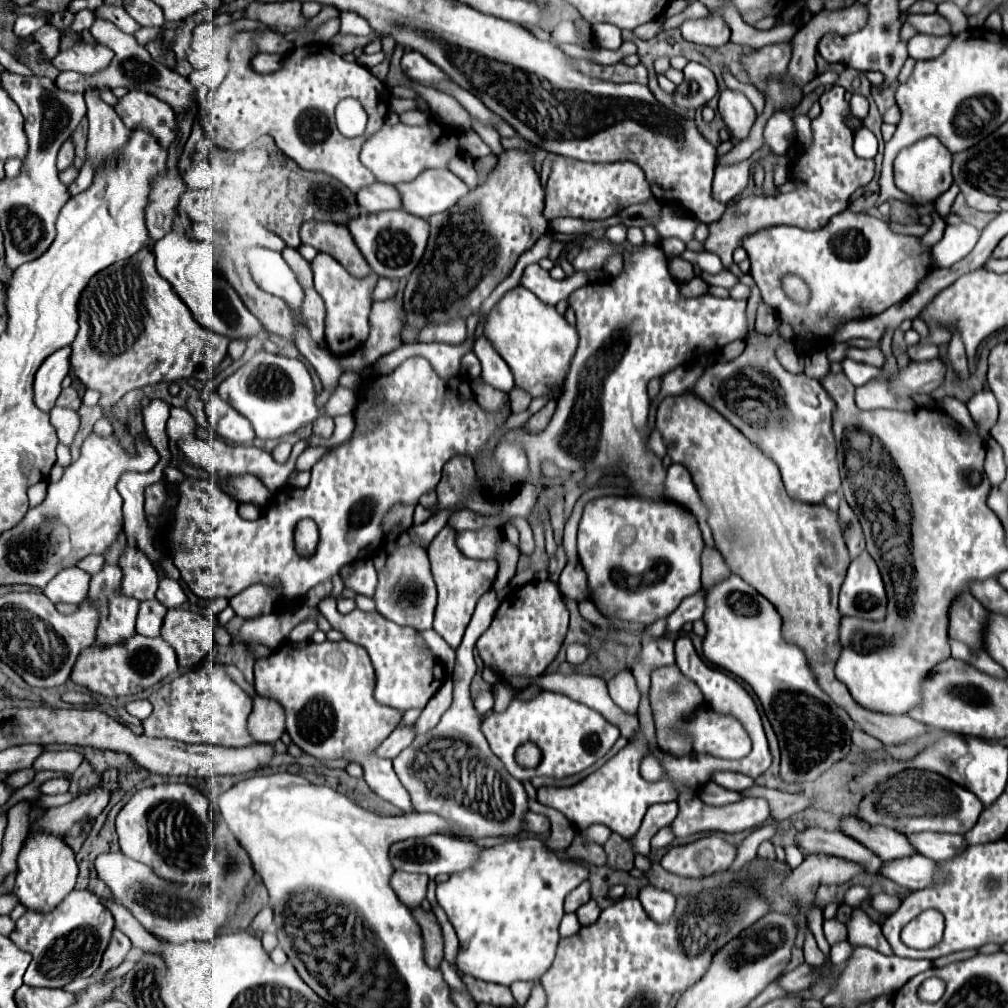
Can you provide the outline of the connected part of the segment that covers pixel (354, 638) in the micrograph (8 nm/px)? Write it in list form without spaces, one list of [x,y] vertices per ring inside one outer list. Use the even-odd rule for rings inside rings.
[[[331,597],[322,600],[317,608],[335,630],[343,632],[347,640],[363,646],[371,656],[377,672],[377,702],[407,712],[411,708],[425,708],[429,698],[441,688],[445,680],[445,670],[431,652],[423,650],[425,640],[415,628],[401,628],[377,612],[369,614],[363,610],[353,610],[351,614],[343,616],[337,610],[336,599]]]

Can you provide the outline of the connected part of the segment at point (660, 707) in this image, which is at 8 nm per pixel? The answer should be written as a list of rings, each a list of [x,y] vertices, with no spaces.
[[[671,664],[671,666],[663,666],[663,668],[653,670],[649,700],[651,700],[651,710],[653,710],[653,716],[655,716],[659,748],[663,748],[665,752],[675,754],[675,756],[689,754],[691,752],[691,742],[681,738],[675,732],[675,728],[677,728],[677,724],[681,724],[685,720],[687,714],[691,714],[703,702],[701,690],[693,682],[687,682],[687,678],[683,678],[683,674],[679,674],[679,668],[675,664]]]

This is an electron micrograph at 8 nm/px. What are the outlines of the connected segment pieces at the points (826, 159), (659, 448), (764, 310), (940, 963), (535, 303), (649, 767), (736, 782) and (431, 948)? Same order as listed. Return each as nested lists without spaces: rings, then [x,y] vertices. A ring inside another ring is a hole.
[[[833,86],[827,92],[823,92],[823,96],[819,98],[821,116],[811,122],[811,126],[813,126],[813,146],[809,150],[803,150],[791,164],[791,180],[795,180],[795,184],[797,184],[795,192],[777,194],[775,198],[741,198],[733,206],[727,206],[725,214],[717,222],[709,224],[709,236],[703,242],[705,252],[717,254],[726,269],[729,269],[729,266],[734,263],[733,252],[735,252],[735,248],[741,246],[745,236],[755,234],[755,232],[759,232],[759,230],[763,230],[767,226],[797,226],[797,228],[803,228],[803,230],[821,228],[821,226],[825,226],[829,222],[831,216],[843,212],[849,206],[849,196],[857,188],[871,182],[871,178],[873,178],[873,160],[863,160],[853,152],[853,132],[843,122],[845,116],[849,114],[849,104],[845,104],[843,96],[845,96],[845,88]]]
[[[653,428],[653,432],[651,432],[649,448],[651,448],[659,458],[663,458],[663,456],[665,456],[665,444],[663,444],[663,438],[661,438],[661,434],[659,434],[659,430],[657,430],[657,428]]]
[[[761,302],[761,304],[759,304],[759,310],[757,310],[755,330],[761,332],[761,334],[771,334],[771,332],[777,330],[777,328],[779,328],[779,320],[773,318],[773,310]]]
[[[967,951],[956,952],[933,961],[934,967],[943,967],[945,965],[967,959]]]
[[[517,286],[505,292],[505,296],[487,314],[483,336],[509,364],[519,388],[531,392],[533,396],[547,394],[553,400],[561,394],[563,380],[579,344],[579,336],[577,330],[571,328],[563,316],[557,314],[555,306],[543,304],[527,288]]]
[[[647,754],[641,762],[641,774],[647,780],[659,780],[659,778],[663,778],[663,766],[655,756]]]
[[[729,770],[715,772],[715,774],[711,776],[711,780],[713,780],[715,784],[719,784],[719,786],[723,786],[723,788],[727,788],[727,790],[735,790],[735,792],[741,792],[741,790],[745,790],[745,788],[749,788],[749,786],[755,784],[749,776],[739,774],[739,772],[729,772]]]
[[[421,906],[411,908],[411,914],[413,914],[415,922],[421,926],[421,934],[423,934],[423,958],[425,958],[427,966],[437,968],[439,962],[443,960],[443,938],[441,938],[439,922],[437,922],[433,912],[423,910]]]

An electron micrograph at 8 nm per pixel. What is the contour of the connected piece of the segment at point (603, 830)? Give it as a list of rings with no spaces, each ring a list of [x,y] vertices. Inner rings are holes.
[[[595,824],[595,826],[587,828],[587,830],[583,830],[581,834],[583,834],[587,840],[593,840],[593,842],[597,842],[597,844],[605,844],[605,842],[607,842],[607,838],[611,836],[611,830],[609,830],[607,826]]]

